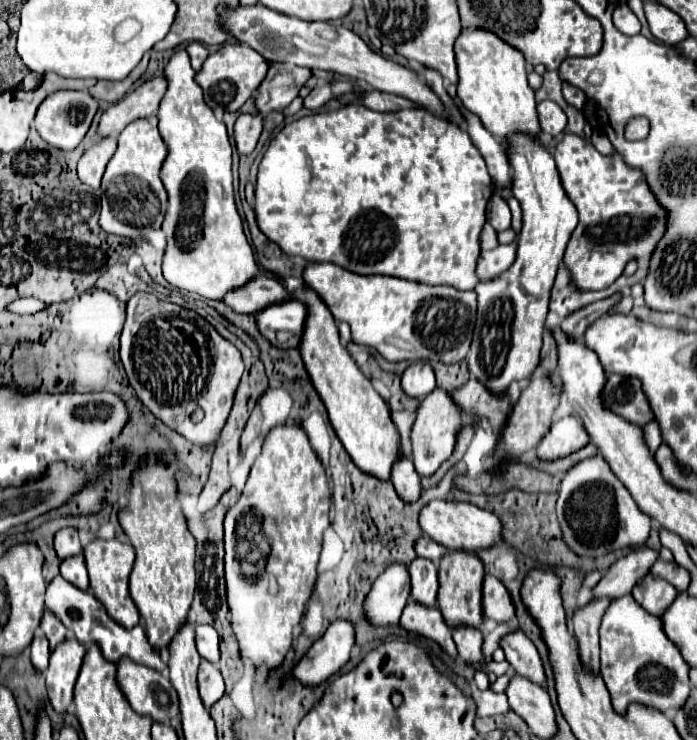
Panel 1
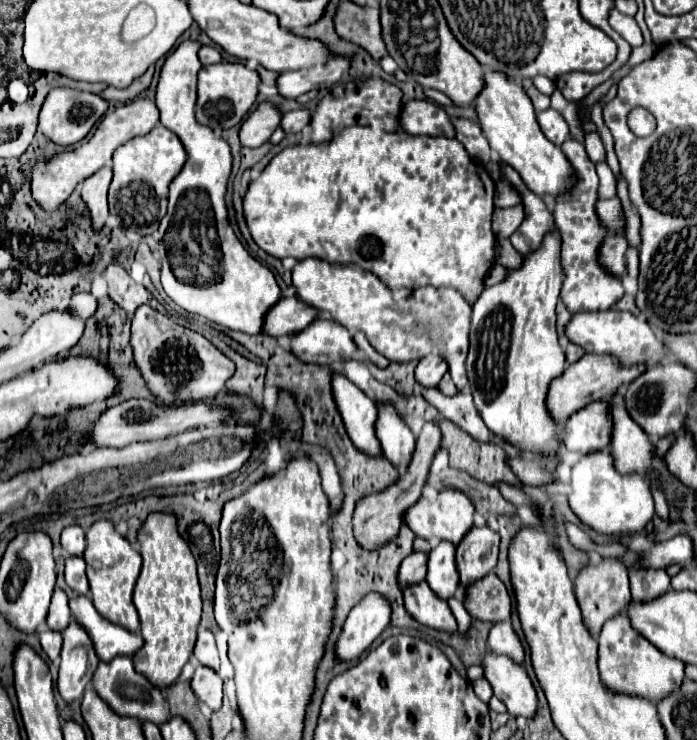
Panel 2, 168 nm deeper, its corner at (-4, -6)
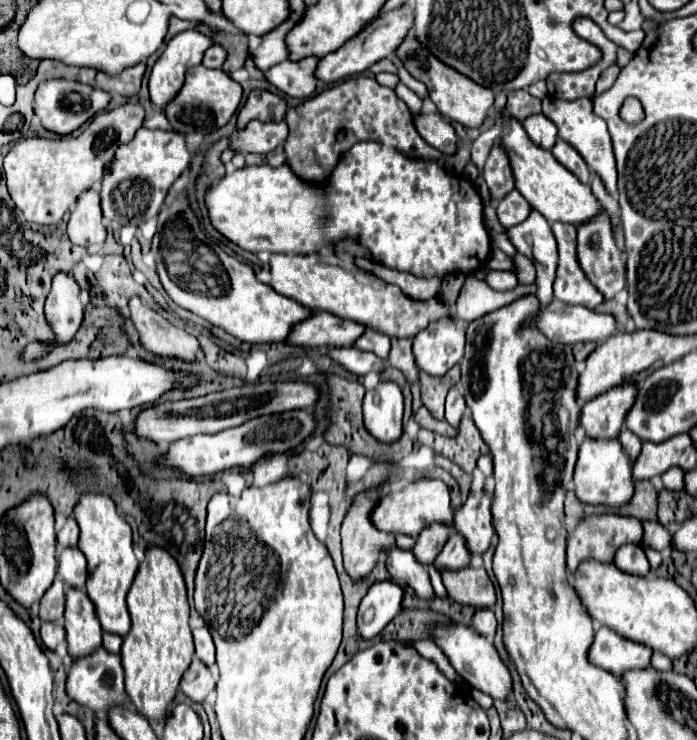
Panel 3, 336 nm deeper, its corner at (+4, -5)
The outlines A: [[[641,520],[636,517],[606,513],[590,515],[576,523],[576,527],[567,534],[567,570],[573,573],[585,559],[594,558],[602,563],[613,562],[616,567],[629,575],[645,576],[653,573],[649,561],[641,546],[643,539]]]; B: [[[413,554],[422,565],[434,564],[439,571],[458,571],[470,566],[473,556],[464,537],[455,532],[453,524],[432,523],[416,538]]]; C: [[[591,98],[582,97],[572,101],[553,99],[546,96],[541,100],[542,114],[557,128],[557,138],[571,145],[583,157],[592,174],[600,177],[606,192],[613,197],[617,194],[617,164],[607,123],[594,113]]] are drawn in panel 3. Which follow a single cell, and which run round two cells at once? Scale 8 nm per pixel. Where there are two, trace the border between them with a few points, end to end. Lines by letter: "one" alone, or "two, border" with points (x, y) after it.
A: two, border (640, 544), (626, 542), (621, 545), (613, 554), (613, 561)
B: two, border (454, 532), (447, 538), (433, 563)
C: one

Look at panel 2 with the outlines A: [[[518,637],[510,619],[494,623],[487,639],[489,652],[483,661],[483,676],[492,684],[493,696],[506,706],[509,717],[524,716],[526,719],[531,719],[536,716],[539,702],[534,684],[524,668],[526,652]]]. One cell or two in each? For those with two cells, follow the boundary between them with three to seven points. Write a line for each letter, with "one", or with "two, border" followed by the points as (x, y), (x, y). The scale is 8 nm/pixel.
A: two, border (489, 651), (491, 650), (497, 655), (507, 655), (523, 666)

